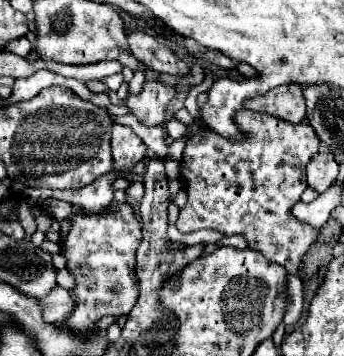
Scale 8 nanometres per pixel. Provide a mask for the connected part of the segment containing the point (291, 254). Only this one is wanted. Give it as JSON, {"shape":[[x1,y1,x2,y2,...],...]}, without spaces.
{"shape":[[239,111,233,117,237,129,241,131,241,141,229,141,209,127,199,127,183,149,181,159,181,183,187,191,187,205,179,211,177,229,183,233,197,229,217,229,227,235,243,235,251,249,263,253,267,261,283,265,289,273,297,273,301,257,307,253,309,245,317,239,319,229,297,221,291,215,291,207,299,201,299,195,307,189,305,169,313,155,319,153,321,141,309,123,289,123,271,115,255,111]]}

